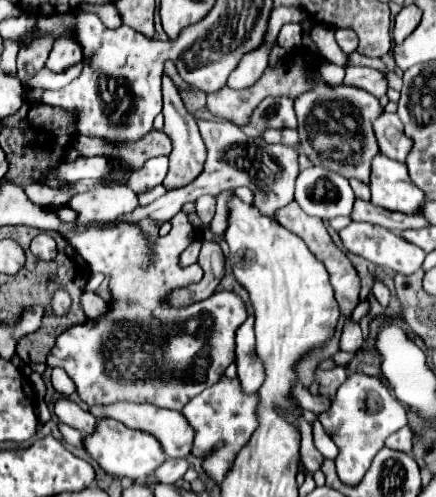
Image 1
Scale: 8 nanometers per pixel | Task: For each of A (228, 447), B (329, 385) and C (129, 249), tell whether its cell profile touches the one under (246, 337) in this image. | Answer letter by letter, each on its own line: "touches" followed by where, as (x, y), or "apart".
A: touches (242, 390)
B: apart
C: touches (235, 338)

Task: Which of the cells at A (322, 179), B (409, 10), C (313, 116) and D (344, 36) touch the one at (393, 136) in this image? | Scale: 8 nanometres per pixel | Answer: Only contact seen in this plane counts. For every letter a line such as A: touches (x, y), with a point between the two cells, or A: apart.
A: apart
B: apart
C: touches (374, 131)
D: apart

